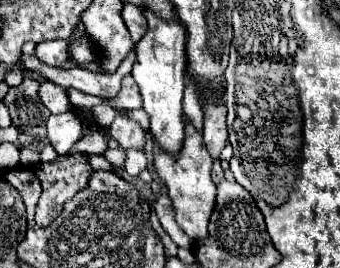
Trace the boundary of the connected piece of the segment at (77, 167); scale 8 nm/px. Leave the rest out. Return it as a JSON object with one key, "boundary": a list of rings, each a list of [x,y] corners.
{"boundary":[[[82,154],[60,156],[54,162],[38,166],[38,178],[42,182],[42,194],[36,206],[36,224],[48,226],[60,212],[66,200],[70,200],[82,186],[86,186],[92,168]]]}

